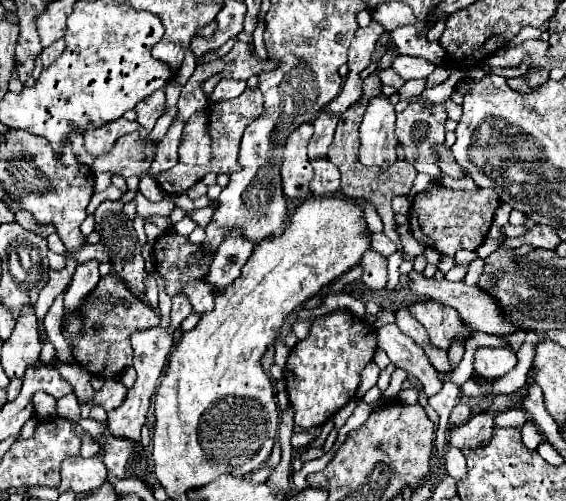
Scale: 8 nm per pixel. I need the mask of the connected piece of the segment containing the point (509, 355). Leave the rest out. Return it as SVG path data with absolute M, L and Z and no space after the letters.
M478 348L474 370L486 378L500 378L516 366L516 354L510 348Z

